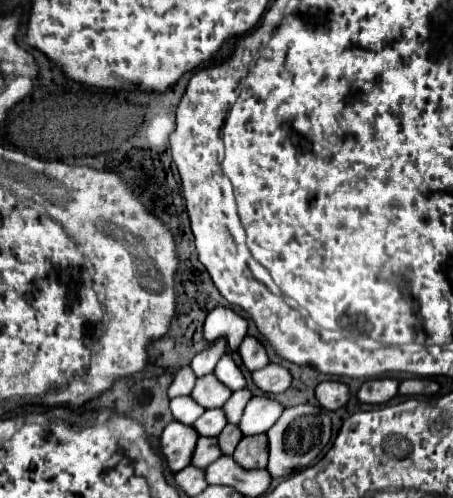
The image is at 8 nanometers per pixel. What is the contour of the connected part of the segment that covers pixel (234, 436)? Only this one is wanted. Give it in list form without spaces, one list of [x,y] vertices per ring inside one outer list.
[[[226,424],[226,428],[218,436],[218,442],[220,442],[220,448],[224,454],[232,454],[240,440],[242,440],[242,434],[236,424]]]

